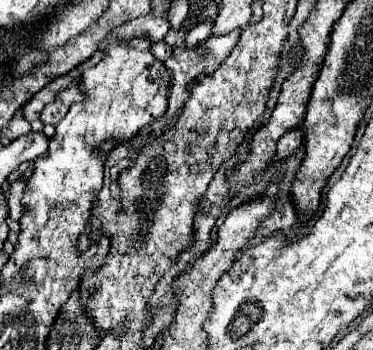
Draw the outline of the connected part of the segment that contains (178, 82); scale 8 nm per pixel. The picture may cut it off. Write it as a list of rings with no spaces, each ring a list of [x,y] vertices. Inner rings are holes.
[[[233,30],[233,32],[225,34],[225,36],[211,34],[207,40],[195,44],[193,48],[187,48],[187,46],[173,48],[173,54],[165,60],[165,66],[167,66],[167,70],[171,72],[171,78],[169,78],[169,106],[167,106],[167,116],[177,114],[177,110],[183,106],[185,98],[189,96],[189,94],[187,94],[187,86],[189,86],[199,74],[213,74],[213,70],[227,58],[227,54],[231,52],[231,48],[235,46],[239,34],[241,34],[241,30]]]

